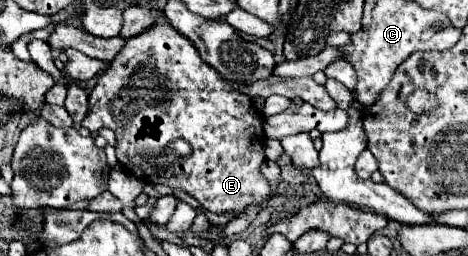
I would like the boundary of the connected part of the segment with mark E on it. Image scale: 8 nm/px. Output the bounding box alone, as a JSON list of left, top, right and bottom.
[82,19,268,217]

